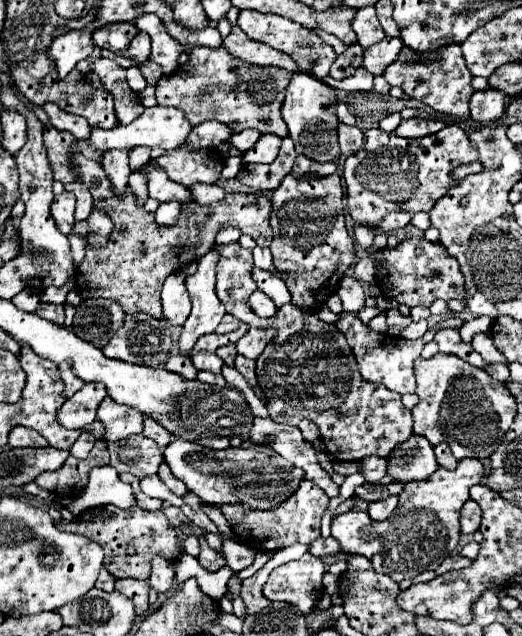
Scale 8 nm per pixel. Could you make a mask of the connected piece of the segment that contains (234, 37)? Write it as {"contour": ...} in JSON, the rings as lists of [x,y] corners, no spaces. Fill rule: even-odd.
{"contour":[[[232,26],[232,32],[222,40],[222,46],[232,56],[236,56],[248,64],[278,66],[278,68],[286,68],[288,72],[302,72],[302,68],[298,64],[294,64],[294,60],[290,60],[286,54],[282,54],[262,42],[254,42],[250,38],[246,38],[246,34],[242,34],[242,30],[238,30],[238,26]]]}

